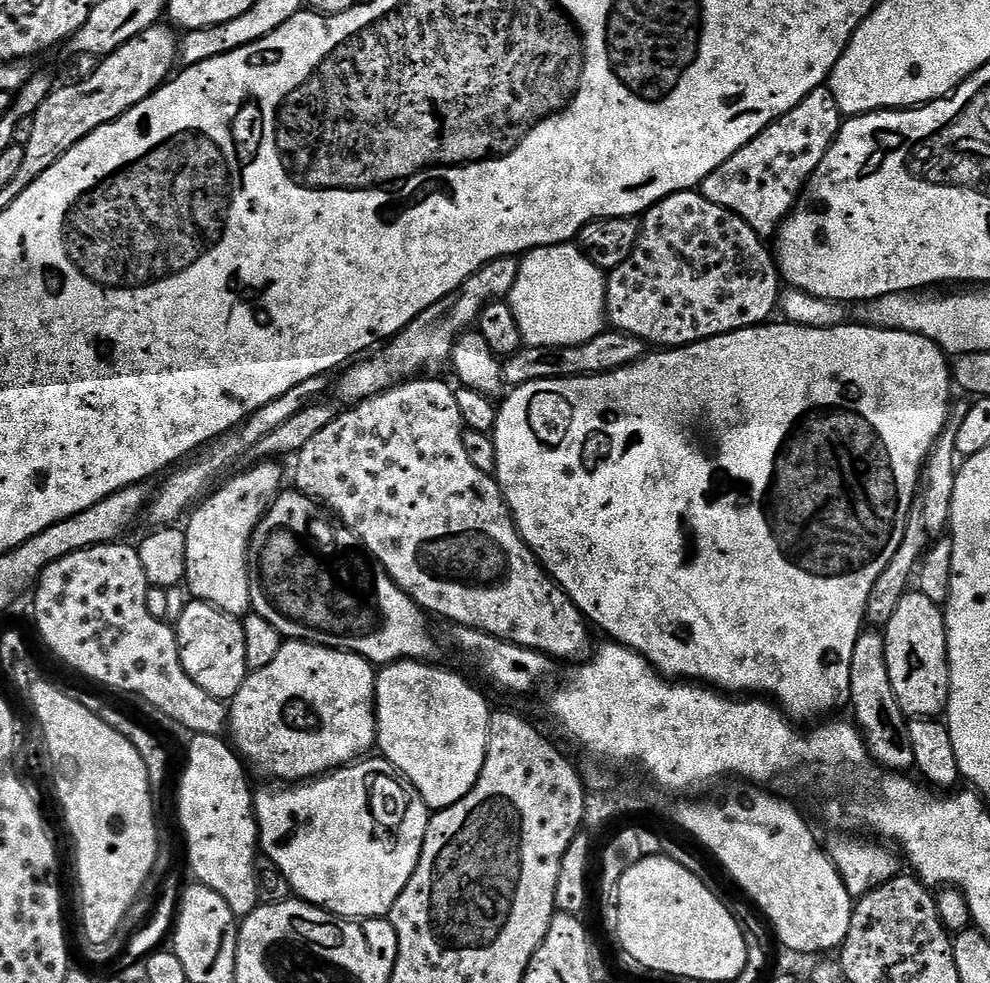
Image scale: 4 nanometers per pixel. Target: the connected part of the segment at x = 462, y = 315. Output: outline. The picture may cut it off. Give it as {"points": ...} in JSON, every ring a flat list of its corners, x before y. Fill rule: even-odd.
{"points":[[504,256,501,260,492,260,482,266,473,276,466,278,466,282,462,282,459,290,451,292,445,300,427,308,422,315,415,316,398,335,372,354,377,356,369,355,364,358,369,360,361,359,356,362,361,364,353,363,337,384,335,381,334,392,336,388,337,394,345,400,345,405,355,406,361,400,379,396,409,378,419,377,423,373,420,371,430,364,436,364,439,360,447,361,458,337,463,336,479,321,480,311,497,298,507,298,511,294,519,269,520,260,514,256]]}

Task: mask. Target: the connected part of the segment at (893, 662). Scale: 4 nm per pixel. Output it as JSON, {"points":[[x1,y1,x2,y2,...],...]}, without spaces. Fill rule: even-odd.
{"points":[[910,590,902,598,902,602,898,602,898,610,894,610,894,618,890,618,883,633,886,642,886,666,890,666,890,686,894,686,898,706,902,706,905,716,909,718,939,717,947,709,950,694,948,643,941,605,930,602,930,598,926,598,926,594,918,590]]}

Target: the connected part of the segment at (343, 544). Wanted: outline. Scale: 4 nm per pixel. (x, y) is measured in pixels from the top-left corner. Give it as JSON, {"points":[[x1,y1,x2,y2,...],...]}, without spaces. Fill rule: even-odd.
{"points":[[284,490,273,500,268,511,264,513,264,517,260,519,259,526,252,531,252,543,248,549,250,568,254,573,254,578,250,582,252,611,262,614,262,618,266,618,266,622,270,622,270,626,274,626,274,630,278,630,278,634,283,636,285,641,305,640,307,644,321,644,323,648,337,648,343,652,353,652,359,656,365,656,373,666,394,664,397,660,435,661,437,659,435,657,436,640,432,637,432,628,428,625,429,617,424,609,415,600,411,600,388,577,387,570,369,552,365,552,364,545,361,544,359,538,352,531,348,528,337,526,331,519,329,519,330,521,323,520,319,511,321,512,321,509,318,507,317,501,311,500,303,492]]}

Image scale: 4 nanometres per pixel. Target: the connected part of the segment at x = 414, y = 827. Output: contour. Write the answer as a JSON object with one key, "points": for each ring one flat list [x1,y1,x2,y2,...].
{"points":[[361,758,353,763,344,765,342,768,326,772,323,776,315,777,311,782,296,782,291,786,268,786,272,788,264,788,261,792,259,789,254,796,256,825,260,827,259,851,263,855,269,856,274,862,274,866,278,866,278,870,282,870,282,874,286,874,286,882,290,882,293,893,299,899,307,900,309,904,314,904,318,908,324,908,328,912,333,912,336,916,343,916,357,922,384,918,391,913,394,902,398,902,398,894,402,894,402,890,406,890,406,882,410,882,410,878,418,866,418,858,422,854,422,846,424,845,430,819,430,810,426,806,422,794,418,794,416,798,412,798,410,822,404,822,404,824,384,824,382,818,390,818,390,816,382,814,382,812,388,812,388,808,374,810,374,776,376,776,376,772,392,772,395,770,395,767,389,760,383,758,372,759]]}

